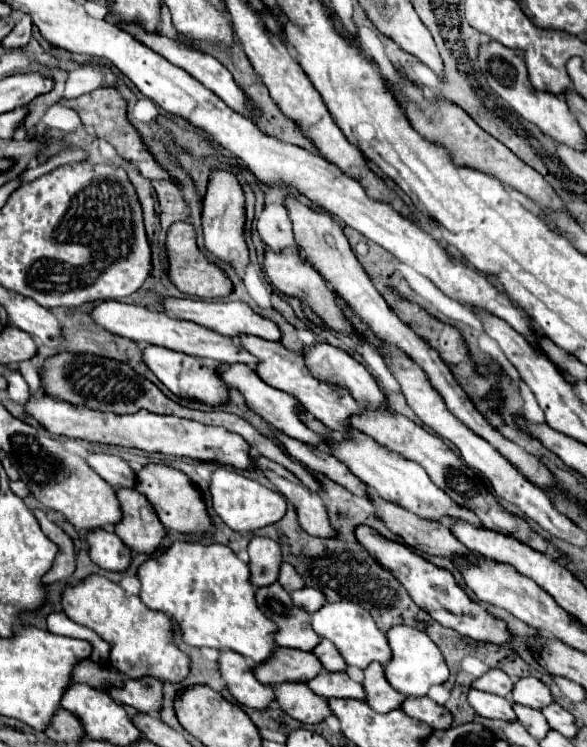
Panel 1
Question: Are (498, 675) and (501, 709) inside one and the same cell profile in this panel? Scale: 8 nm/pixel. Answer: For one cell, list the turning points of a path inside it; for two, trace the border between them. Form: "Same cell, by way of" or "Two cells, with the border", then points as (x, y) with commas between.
Two cells, with the border (471, 688), (479, 689), (483, 692), (494, 693), (494, 695), (499, 695), (500, 697), (510, 698)

